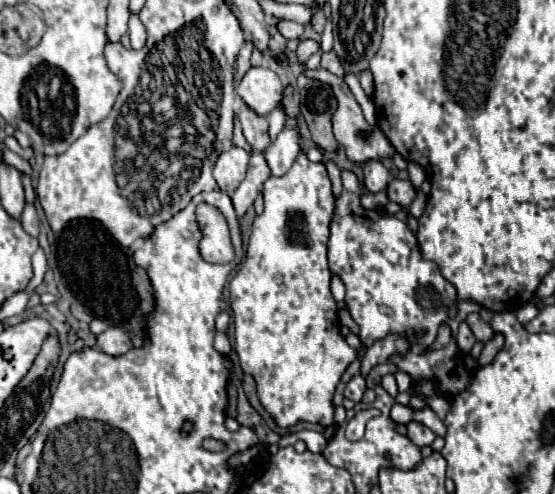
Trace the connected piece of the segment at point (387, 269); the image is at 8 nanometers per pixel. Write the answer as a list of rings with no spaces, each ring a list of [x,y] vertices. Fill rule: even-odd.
[[[344,171],[342,183],[344,189],[336,201],[330,225],[328,263],[330,271],[340,275],[346,285],[346,307],[360,325],[360,341],[370,347],[390,333],[406,335],[412,347],[404,357],[398,355],[394,365],[414,381],[434,381],[444,397],[454,399],[470,385],[470,373],[462,367],[456,341],[452,339],[446,347],[436,351],[426,349],[434,343],[442,323],[448,323],[452,333],[456,333],[466,315],[480,311],[480,305],[474,301],[458,301],[456,287],[442,277],[438,265],[420,257],[416,237],[404,221],[394,215],[384,215],[382,211],[366,211],[360,205],[360,185],[354,173]],[[450,305],[456,305],[456,317],[448,315]]]

